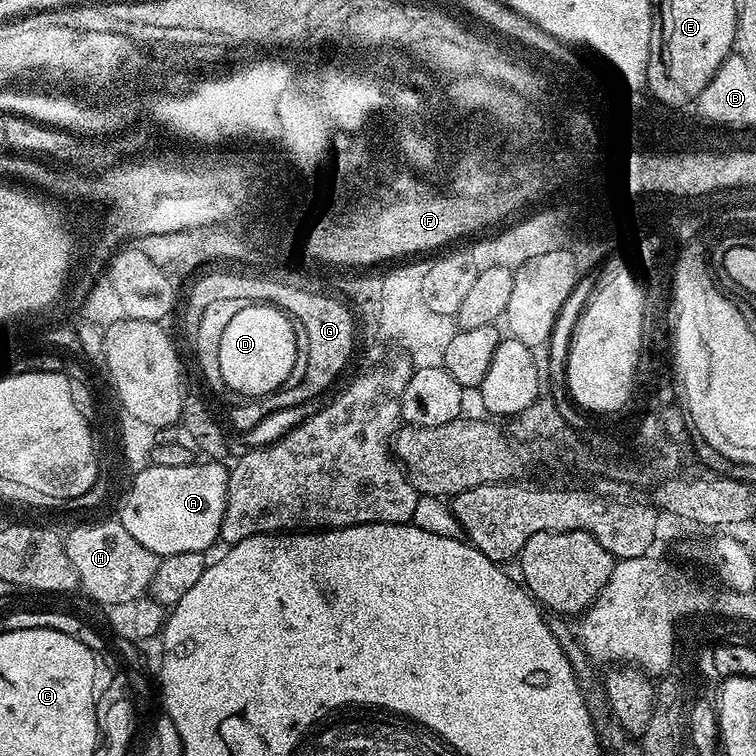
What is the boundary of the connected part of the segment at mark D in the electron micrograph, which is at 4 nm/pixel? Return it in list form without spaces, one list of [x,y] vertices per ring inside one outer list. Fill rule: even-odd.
[[[250,302],[244,310],[234,314],[232,324],[224,330],[224,348],[220,347],[220,371],[225,379],[225,386],[229,393],[241,392],[244,398],[255,398],[270,395],[276,389],[283,388],[287,375],[296,365],[298,353],[298,335],[296,325],[288,319],[288,315],[281,308],[263,302]]]

